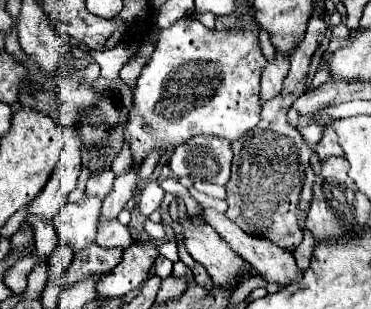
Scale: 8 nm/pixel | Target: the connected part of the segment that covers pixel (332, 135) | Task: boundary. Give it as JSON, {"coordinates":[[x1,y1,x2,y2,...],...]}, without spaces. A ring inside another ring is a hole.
{"coordinates":[[326,128,324,130,324,136,322,140,318,142,318,148,316,148,318,156,326,158,326,156,343,156,344,152,338,144,338,138,336,138,336,132,332,128]]}

